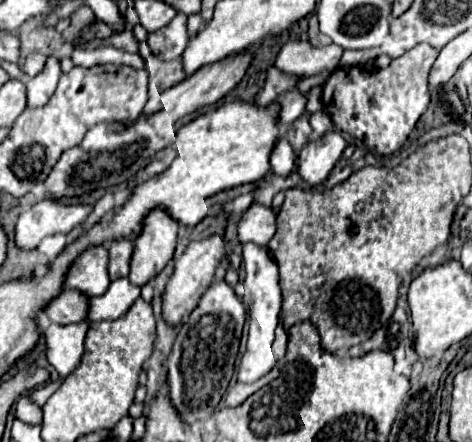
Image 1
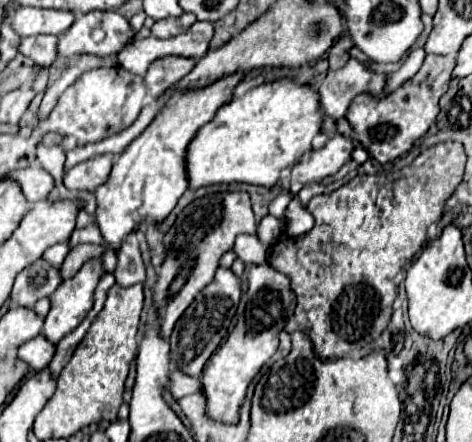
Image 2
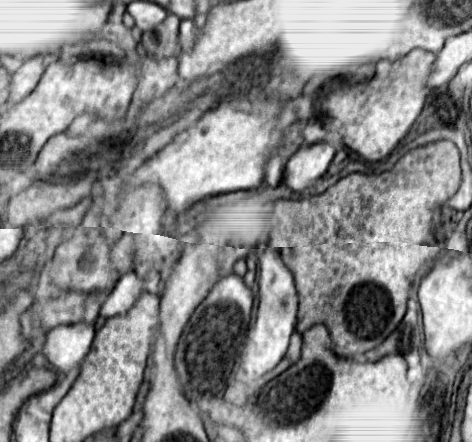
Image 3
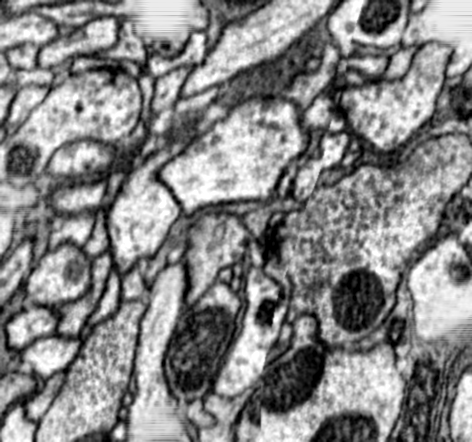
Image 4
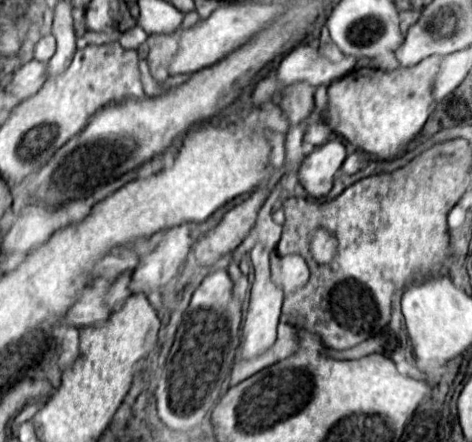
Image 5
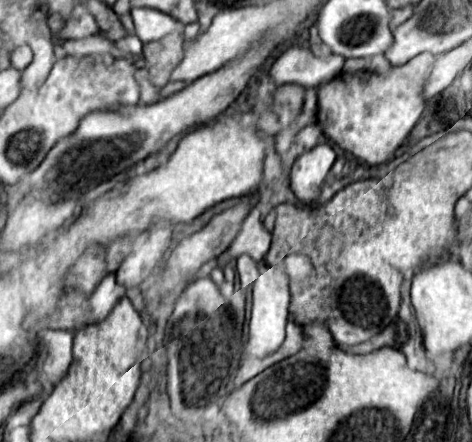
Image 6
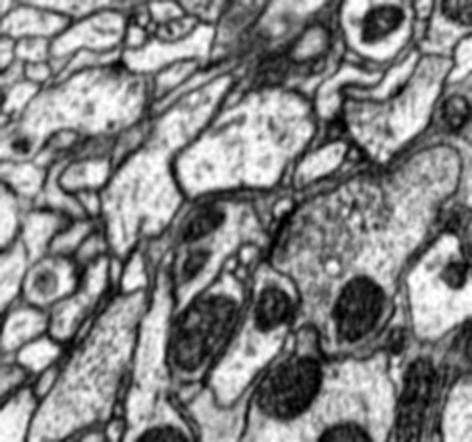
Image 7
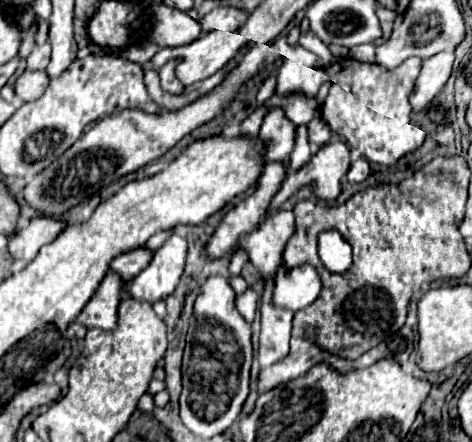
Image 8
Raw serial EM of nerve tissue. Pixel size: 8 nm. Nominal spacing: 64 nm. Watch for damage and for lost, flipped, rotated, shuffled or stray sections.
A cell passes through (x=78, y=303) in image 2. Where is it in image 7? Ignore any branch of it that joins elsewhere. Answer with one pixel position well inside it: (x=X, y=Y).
(x=66, y=316)

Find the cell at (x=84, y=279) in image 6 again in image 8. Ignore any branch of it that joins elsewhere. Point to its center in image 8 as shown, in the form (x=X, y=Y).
(x=127, y=267)

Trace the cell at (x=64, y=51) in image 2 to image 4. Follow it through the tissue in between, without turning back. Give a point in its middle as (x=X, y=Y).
(x=99, y=35)

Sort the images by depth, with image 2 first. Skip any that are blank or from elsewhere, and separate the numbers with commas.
2, 7, 4, 3, 1, 6, 5, 8

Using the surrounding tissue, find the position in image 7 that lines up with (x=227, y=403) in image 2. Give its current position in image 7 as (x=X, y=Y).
(x=228, y=402)

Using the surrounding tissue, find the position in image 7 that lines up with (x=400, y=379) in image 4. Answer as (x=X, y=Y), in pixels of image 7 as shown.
(x=395, y=387)

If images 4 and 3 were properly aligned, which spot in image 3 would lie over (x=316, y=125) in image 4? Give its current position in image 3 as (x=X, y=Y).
(x=306, y=114)

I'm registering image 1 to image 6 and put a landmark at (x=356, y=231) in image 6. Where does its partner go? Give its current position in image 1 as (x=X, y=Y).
(x=352, y=232)

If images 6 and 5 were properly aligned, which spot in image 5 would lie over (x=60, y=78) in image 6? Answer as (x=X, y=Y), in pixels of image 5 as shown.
(x=78, y=71)

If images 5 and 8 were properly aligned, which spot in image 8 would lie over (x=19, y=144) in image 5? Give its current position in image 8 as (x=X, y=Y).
(x=20, y=151)

